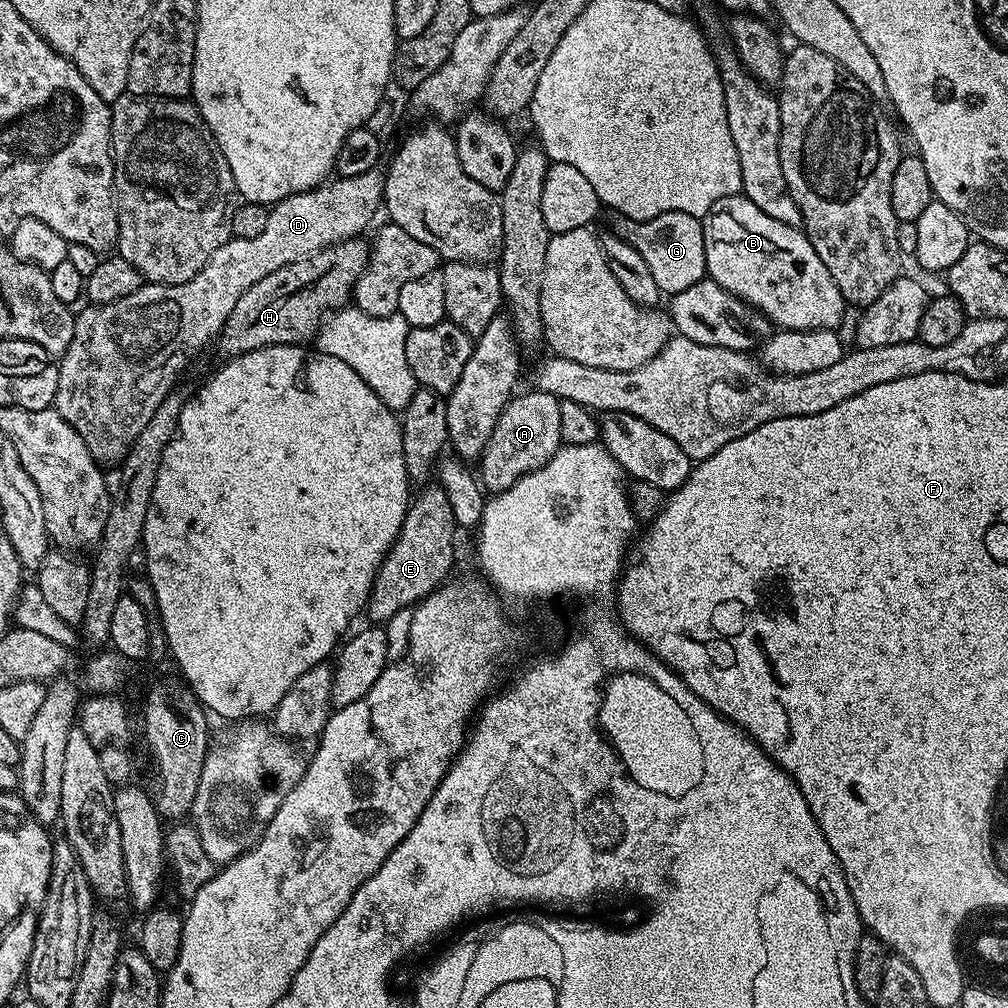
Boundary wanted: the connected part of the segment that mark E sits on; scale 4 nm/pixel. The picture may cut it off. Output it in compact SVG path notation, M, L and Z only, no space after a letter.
M433 486L429 492L420 492L417 496L415 493L402 530L386 554L368 595L366 616L372 619L369 621L373 625L383 625L394 618L394 614L411 609L449 579L448 571L456 560L456 532L458 525L443 488Z

